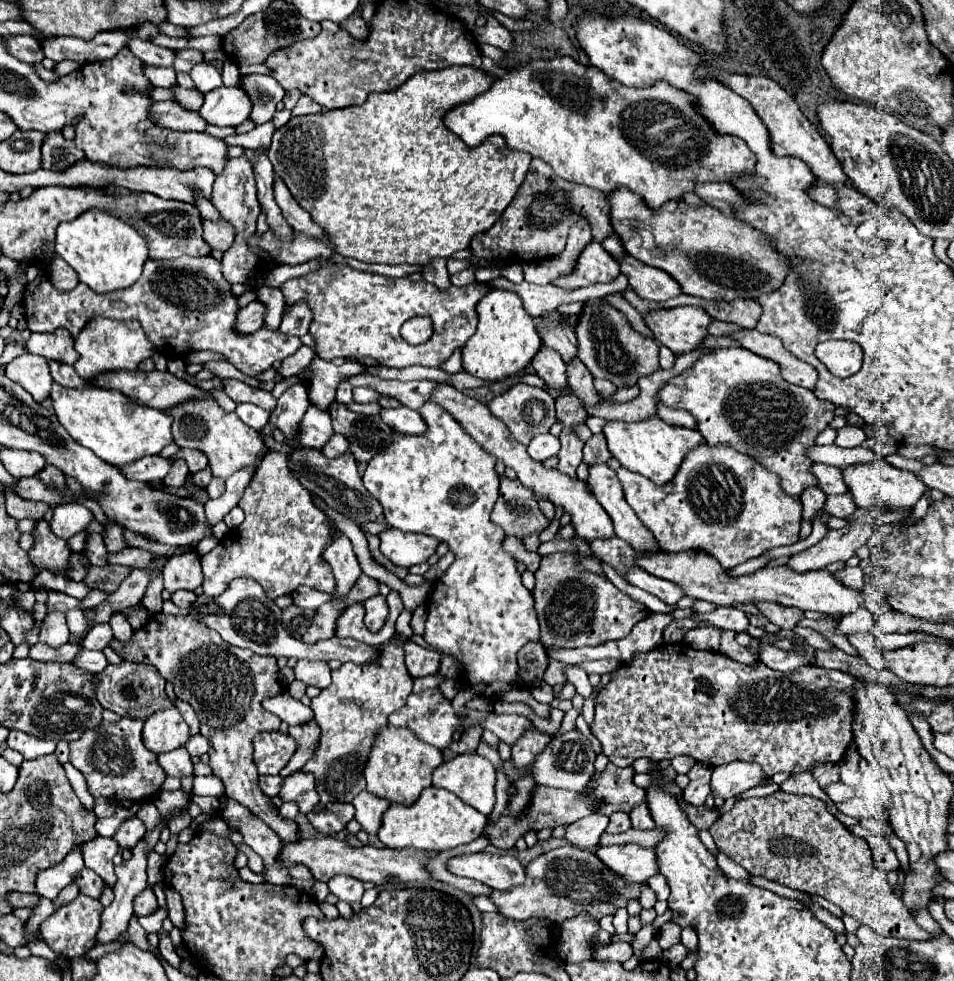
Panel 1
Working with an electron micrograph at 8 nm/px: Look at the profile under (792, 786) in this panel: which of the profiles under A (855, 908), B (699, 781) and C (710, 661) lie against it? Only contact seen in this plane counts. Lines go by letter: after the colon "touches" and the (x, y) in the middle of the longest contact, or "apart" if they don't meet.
A: touches (803, 794)
B: apart
C: touches (801, 772)

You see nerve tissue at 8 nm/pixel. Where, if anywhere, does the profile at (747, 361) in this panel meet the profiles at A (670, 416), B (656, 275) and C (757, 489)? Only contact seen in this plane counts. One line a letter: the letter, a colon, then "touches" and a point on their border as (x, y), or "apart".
A: touches (680, 410)
B: apart
C: touches (759, 463)

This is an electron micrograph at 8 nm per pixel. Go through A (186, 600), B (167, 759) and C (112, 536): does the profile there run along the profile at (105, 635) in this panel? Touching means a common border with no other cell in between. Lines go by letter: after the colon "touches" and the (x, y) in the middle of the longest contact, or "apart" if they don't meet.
A: apart
B: apart
C: apart

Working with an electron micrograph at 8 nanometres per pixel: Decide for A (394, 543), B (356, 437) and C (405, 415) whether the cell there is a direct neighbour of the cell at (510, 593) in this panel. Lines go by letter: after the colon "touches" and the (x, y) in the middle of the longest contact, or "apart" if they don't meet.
A: touches (416, 532)
B: touches (384, 448)
C: touches (416, 434)

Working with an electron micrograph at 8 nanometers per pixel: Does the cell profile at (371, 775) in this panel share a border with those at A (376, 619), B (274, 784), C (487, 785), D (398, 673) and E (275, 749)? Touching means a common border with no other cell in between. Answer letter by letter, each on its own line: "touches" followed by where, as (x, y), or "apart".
A: apart
B: apart
C: touches (433, 772)
D: touches (368, 756)
E: apart

